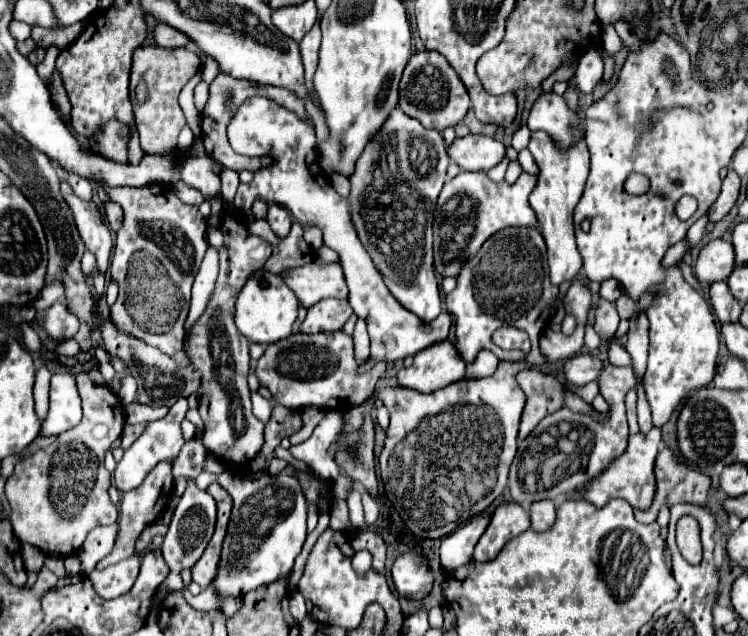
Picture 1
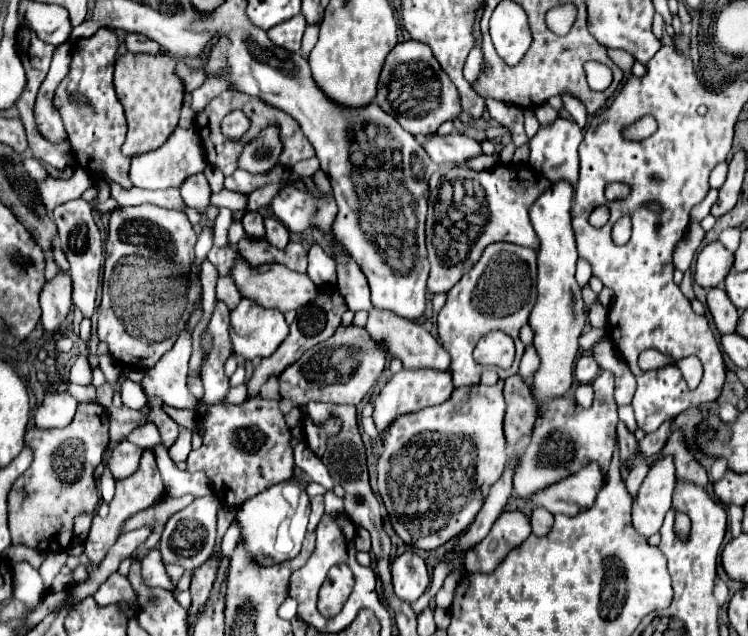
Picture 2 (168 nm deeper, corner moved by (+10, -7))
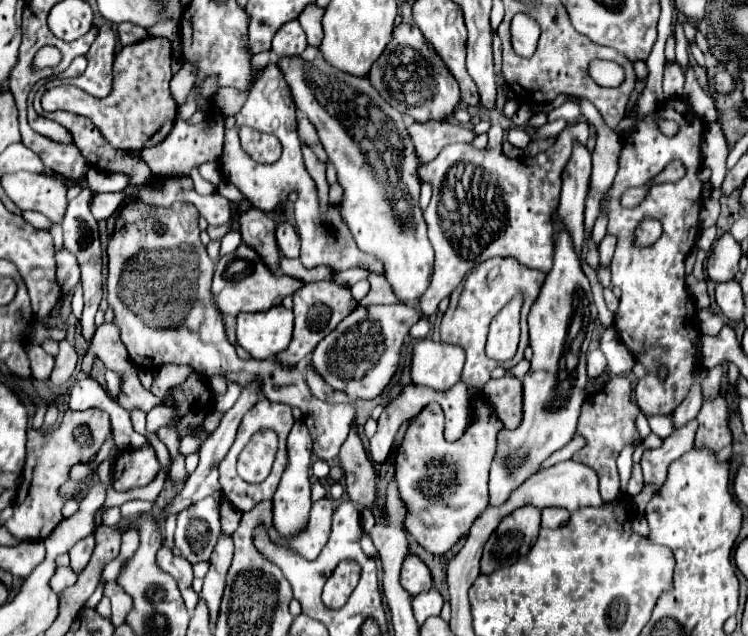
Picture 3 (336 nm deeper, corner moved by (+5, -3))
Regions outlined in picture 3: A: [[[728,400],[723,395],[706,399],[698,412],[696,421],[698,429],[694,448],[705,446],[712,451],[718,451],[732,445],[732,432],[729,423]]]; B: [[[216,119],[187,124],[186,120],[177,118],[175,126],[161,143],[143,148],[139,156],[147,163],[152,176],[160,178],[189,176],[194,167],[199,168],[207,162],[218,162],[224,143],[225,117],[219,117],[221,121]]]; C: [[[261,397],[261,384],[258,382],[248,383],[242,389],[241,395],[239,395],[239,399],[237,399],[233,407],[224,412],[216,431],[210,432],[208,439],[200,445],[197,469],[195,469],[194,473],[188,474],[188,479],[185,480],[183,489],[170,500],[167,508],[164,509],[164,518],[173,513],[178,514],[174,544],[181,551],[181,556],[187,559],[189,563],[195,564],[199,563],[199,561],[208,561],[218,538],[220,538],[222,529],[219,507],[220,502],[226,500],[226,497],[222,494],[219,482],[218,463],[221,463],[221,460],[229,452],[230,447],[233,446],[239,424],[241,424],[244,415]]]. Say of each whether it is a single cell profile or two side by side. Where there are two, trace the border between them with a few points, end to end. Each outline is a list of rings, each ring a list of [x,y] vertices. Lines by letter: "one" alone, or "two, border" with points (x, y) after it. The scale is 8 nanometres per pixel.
A: one
B: one
C: two, border (219, 502), (212, 497), (202, 498), (185, 507), (179, 514)

